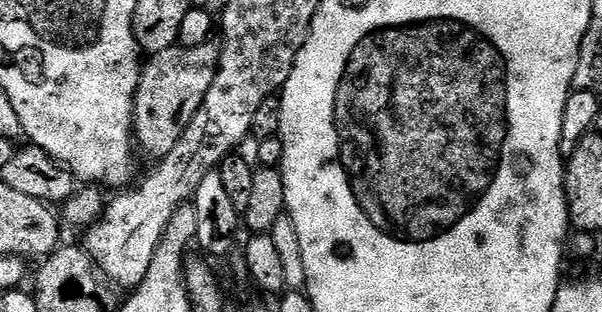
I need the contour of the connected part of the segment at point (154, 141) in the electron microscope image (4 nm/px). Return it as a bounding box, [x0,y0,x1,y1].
[133,38,221,158]

